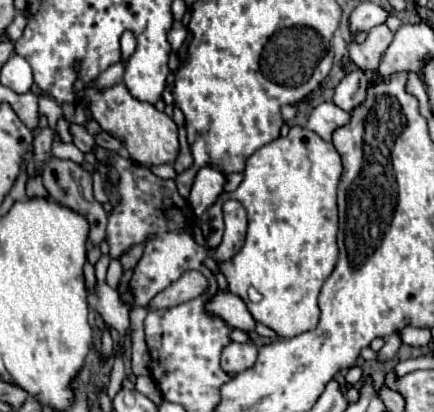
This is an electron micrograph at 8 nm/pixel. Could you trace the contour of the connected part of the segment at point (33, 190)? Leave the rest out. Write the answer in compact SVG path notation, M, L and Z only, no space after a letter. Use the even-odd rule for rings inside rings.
M33 174L33 176L27 180L27 196L29 196L29 198L35 198L35 196L47 198L47 196L49 196L47 190L45 190L45 186L43 186L43 182L41 182L41 174Z

